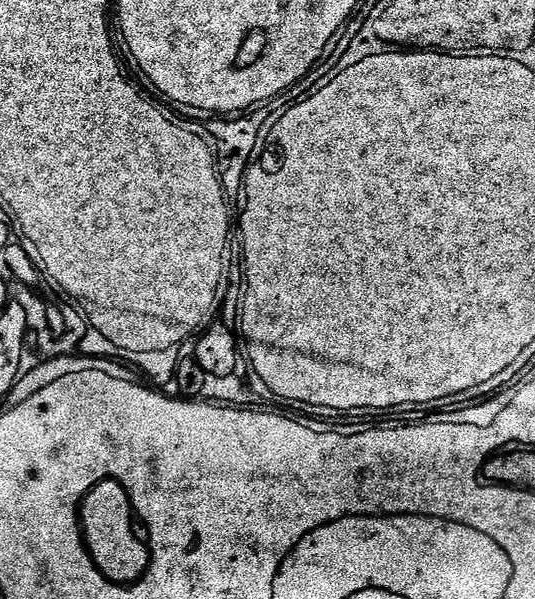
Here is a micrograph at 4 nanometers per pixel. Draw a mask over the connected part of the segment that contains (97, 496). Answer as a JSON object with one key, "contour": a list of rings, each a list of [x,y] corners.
{"contour":[[[104,480],[91,488],[84,498],[83,522],[85,533],[93,539],[93,556],[105,572],[113,580],[129,583],[129,580],[138,580],[146,572],[150,564],[150,552],[146,541],[135,541],[129,532],[128,499],[123,486],[114,480]]]}

